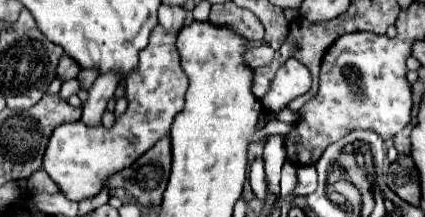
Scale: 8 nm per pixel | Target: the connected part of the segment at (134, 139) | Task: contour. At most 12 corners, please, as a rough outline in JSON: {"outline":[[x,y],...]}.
{"outline":[[157,25],[113,129],[55,127],[43,169],[73,201],[169,135],[187,77]]}

